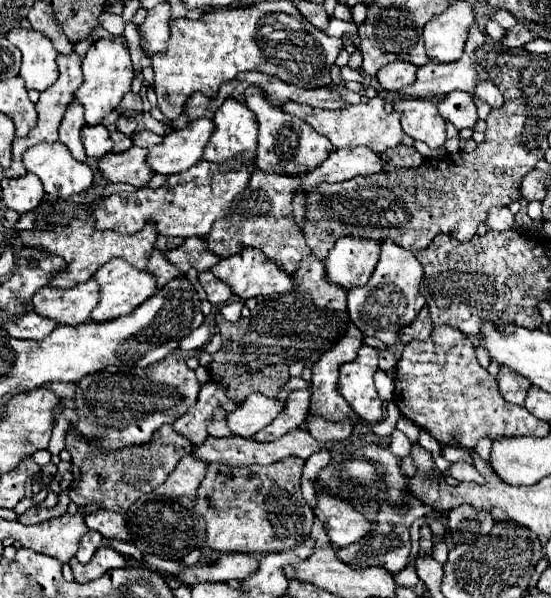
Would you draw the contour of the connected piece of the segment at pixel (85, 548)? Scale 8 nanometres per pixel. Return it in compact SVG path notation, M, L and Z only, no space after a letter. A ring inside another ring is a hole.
M88 531L84 537L80 537L80 549L78 549L78 553L76 553L76 559L78 559L82 565L86 565L86 563L92 559L92 555L94 555L102 545L104 545L102 535L96 535L96 531Z

